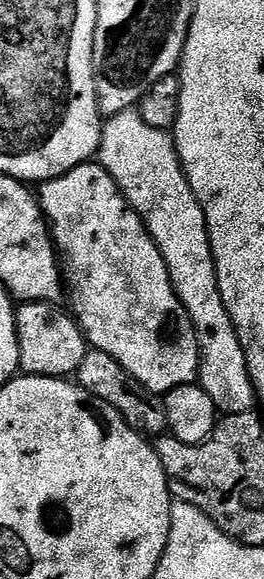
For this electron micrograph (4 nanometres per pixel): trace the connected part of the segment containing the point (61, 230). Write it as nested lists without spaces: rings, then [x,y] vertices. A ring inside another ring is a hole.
[[[94,161],[42,183],[38,187],[39,207],[51,232],[66,293],[71,294],[70,313],[94,349],[105,352],[147,390],[160,396],[178,386],[190,386],[199,377],[199,341],[193,324],[175,295],[169,268],[145,228],[141,216],[125,200],[113,176]]]

